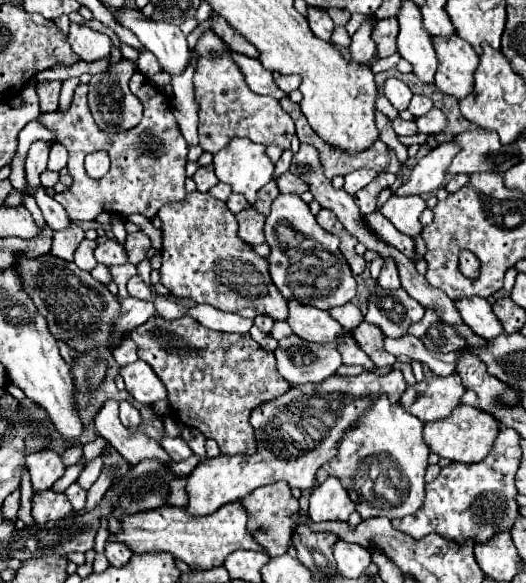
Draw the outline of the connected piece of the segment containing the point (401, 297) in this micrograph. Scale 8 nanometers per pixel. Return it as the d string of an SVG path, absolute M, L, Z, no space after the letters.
M378 287L378 291L368 297L368 313L364 319L380 327L388 337L402 337L412 323L418 323L424 317L424 311L426 309L404 289L386 291Z

